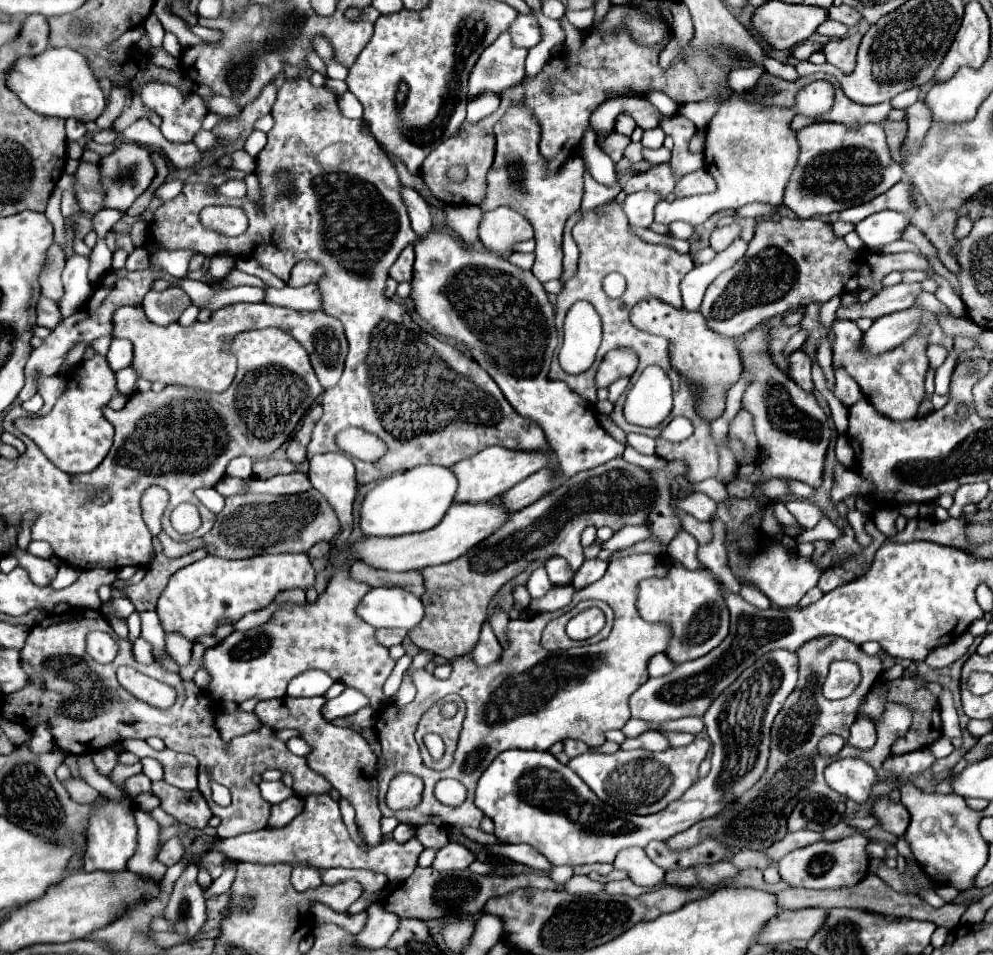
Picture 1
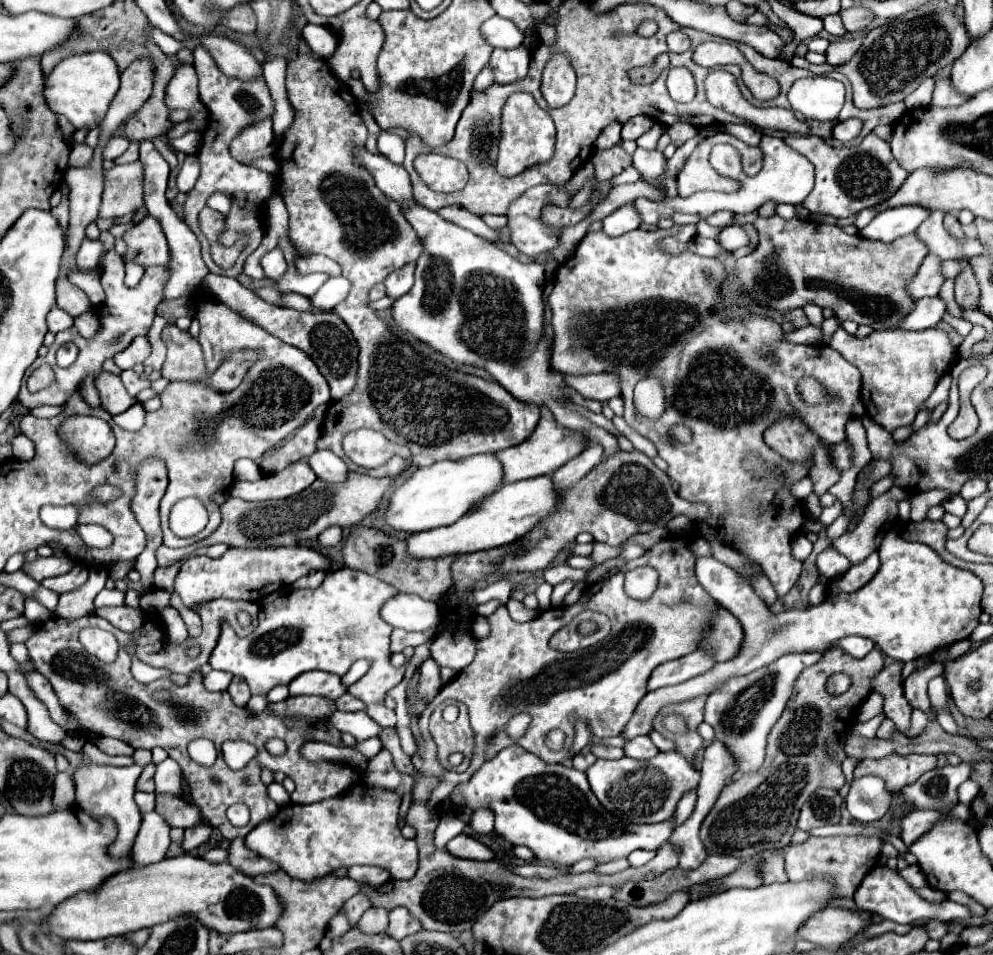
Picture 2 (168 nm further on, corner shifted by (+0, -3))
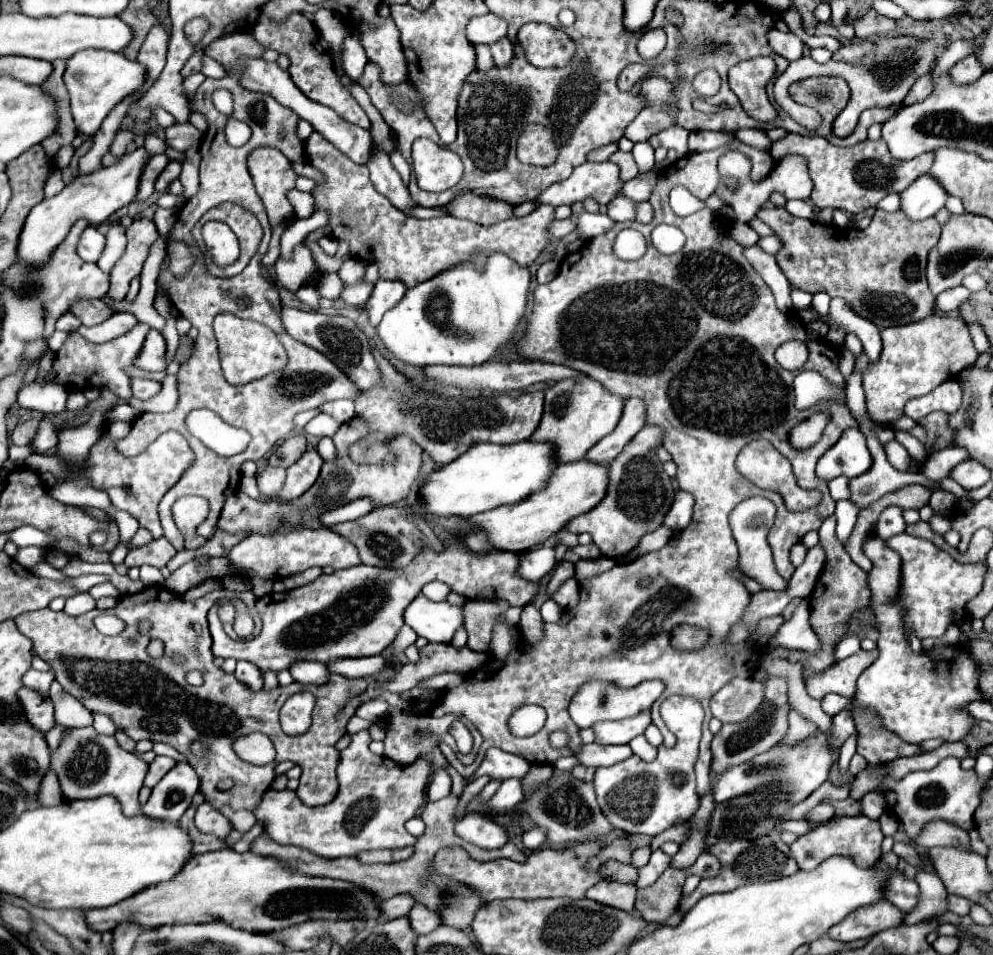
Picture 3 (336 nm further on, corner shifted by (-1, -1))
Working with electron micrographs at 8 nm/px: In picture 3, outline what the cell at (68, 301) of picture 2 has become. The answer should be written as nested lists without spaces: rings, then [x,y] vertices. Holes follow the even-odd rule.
[[[81,299],[71,307],[71,313],[75,317],[79,317],[79,321],[87,327],[91,325],[99,325],[103,323],[109,315],[113,315],[113,311],[101,301],[101,299]]]

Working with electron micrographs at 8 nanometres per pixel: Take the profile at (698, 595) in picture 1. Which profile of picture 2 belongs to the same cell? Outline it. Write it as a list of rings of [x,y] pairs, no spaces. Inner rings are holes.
[[[724,609],[714,617],[714,629],[710,635],[706,635],[702,645],[712,645],[716,661],[730,661],[742,649],[742,639],[744,639],[742,625],[732,613]]]

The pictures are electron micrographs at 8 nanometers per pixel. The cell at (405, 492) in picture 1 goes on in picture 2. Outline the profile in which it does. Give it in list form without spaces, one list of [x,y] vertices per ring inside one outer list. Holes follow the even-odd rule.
[[[478,453],[462,457],[458,461],[438,461],[430,467],[414,471],[396,491],[392,493],[390,507],[386,511],[386,523],[392,529],[418,533],[434,527],[452,525],[466,511],[478,507],[502,485],[502,463],[494,453]]]

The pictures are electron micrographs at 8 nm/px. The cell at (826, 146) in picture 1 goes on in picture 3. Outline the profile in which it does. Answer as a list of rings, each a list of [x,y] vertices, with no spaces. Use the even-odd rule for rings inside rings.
[[[787,133],[771,145],[775,159],[785,157],[787,153],[797,153],[807,157],[809,173],[813,179],[811,203],[817,209],[841,209],[851,215],[859,215],[869,207],[875,207],[885,195],[901,193],[907,189],[919,175],[925,175],[931,169],[933,153],[923,153],[911,161],[901,161],[891,157],[887,143],[883,139],[863,141],[853,147],[835,147],[823,137],[803,137],[797,133]]]

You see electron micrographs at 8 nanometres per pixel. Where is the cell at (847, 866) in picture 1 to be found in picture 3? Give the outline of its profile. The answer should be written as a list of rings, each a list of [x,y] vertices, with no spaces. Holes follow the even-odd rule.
[[[863,815],[857,817],[833,817],[831,821],[817,825],[811,833],[801,835],[793,845],[791,845],[791,855],[797,861],[801,871],[811,871],[825,859],[833,855],[847,855],[855,861],[859,867],[873,867],[877,859],[881,857],[881,841],[883,833],[879,829],[879,821],[867,819]]]

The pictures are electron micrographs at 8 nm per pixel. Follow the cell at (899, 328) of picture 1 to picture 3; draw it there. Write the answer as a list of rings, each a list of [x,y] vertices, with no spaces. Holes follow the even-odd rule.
[[[965,287],[947,289],[947,291],[943,291],[943,293],[937,295],[937,299],[935,299],[935,311],[939,311],[939,313],[951,313],[951,311],[955,311],[969,295],[971,295],[971,291],[967,291]]]

